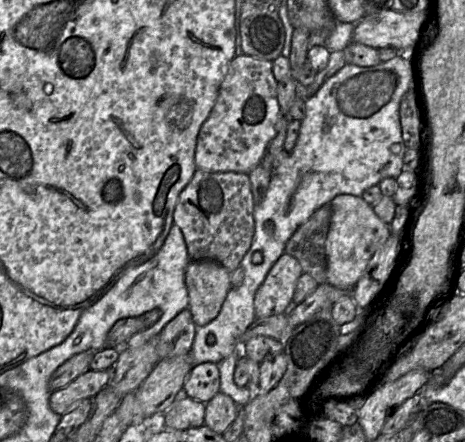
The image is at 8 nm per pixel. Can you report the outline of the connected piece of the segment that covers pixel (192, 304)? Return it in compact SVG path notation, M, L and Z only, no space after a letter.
M212 260L189 261L185 270L189 309L197 327L218 315L231 288L230 272Z

